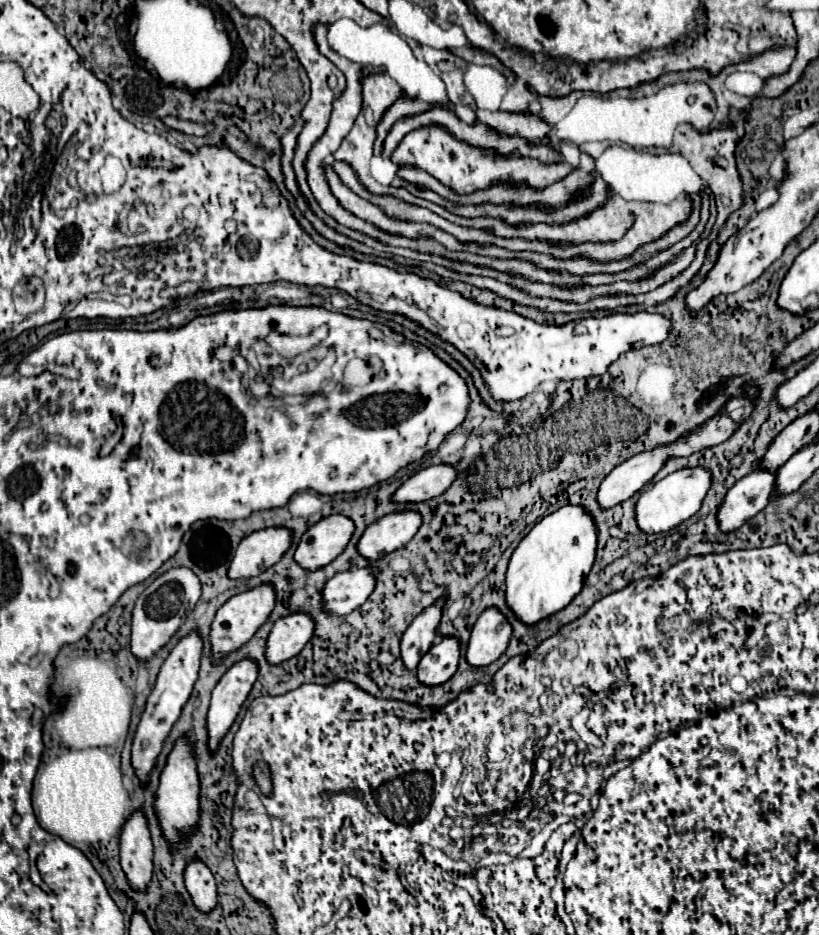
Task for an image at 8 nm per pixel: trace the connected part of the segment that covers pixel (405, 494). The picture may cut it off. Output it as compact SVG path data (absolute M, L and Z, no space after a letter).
M434 464L416 472L408 482L404 482L396 494L394 502L424 502L444 494L456 480L456 468L450 464Z

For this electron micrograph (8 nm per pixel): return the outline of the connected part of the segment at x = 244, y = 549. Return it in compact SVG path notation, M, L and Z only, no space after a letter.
M270 526L248 534L234 554L234 560L228 568L228 576L250 578L262 574L284 556L290 544L292 544L292 530L284 526L280 528Z

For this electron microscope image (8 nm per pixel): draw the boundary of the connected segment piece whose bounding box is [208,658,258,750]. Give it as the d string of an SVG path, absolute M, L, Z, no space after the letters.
M242 658L236 664L232 664L216 684L208 710L210 750L216 750L224 734L230 730L256 678L258 678L258 662L252 658Z

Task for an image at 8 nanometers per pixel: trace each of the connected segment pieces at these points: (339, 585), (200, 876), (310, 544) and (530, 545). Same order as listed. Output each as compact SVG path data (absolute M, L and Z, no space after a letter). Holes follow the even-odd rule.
M374 566L338 572L324 586L324 592L322 592L324 608L338 616L354 612L374 592L376 576L378 576L378 568Z
M192 860L184 870L184 878L186 878L186 890L190 892L196 910L200 910L202 914L214 910L218 900L212 872L208 872L208 868L200 860Z
M332 514L306 530L298 548L296 562L304 570L316 570L330 564L350 542L356 526L344 514Z
M572 504L544 516L522 538L508 564L506 600L524 624L536 624L536 620L544 620L544 616L550 616L572 602L594 564L596 542L598 530L592 514L584 506ZM566 556L570 556L570 568L566 568Z

